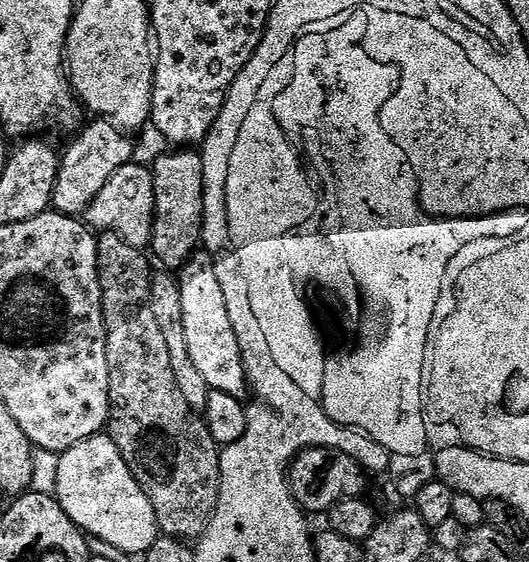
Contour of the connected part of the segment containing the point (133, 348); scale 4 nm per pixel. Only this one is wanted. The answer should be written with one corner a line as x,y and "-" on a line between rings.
104,232
99,235
98,264
100,283
104,292
104,319
108,329
108,359
110,360
110,400
112,412
106,427
107,433
120,450
120,455
148,493
156,513
159,529
165,535
181,540
203,538
214,512
218,508
220,491
220,451
208,431
205,419
182,396
182,388
172,367
170,348
158,324
152,307
152,280
154,269
148,263
145,251
130,244
120,234

